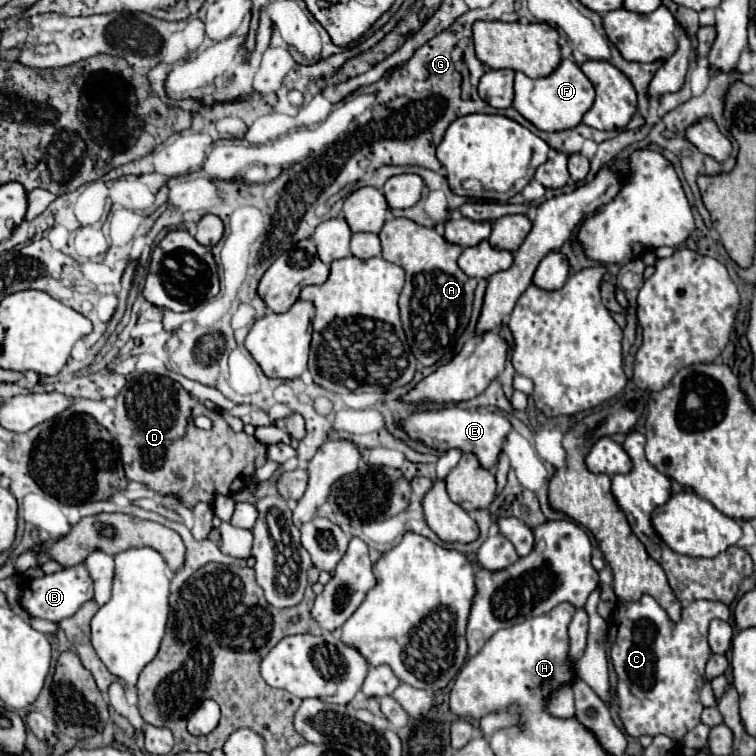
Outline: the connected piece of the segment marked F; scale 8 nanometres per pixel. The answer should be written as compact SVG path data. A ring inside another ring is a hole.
M562 59L562 63L548 77L530 79L524 73L516 73L514 109L542 131L562 131L576 127L582 121L582 115L592 107L592 103L594 85L570 59Z

